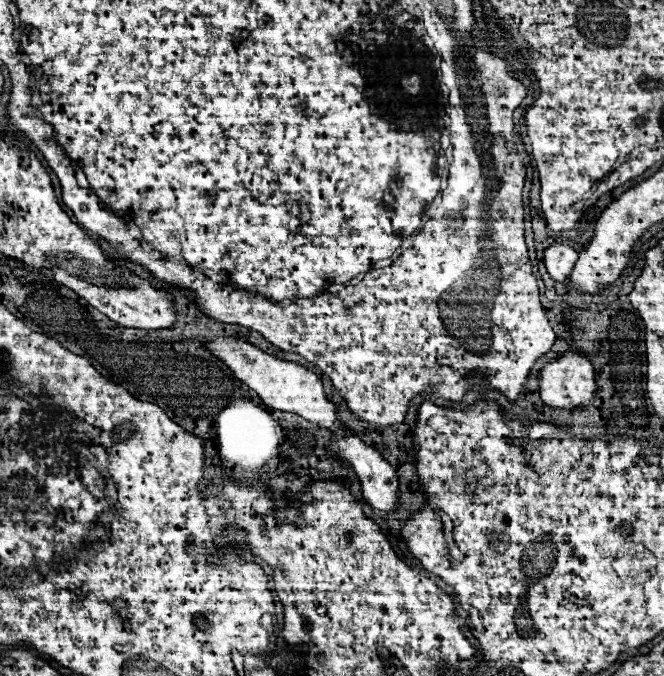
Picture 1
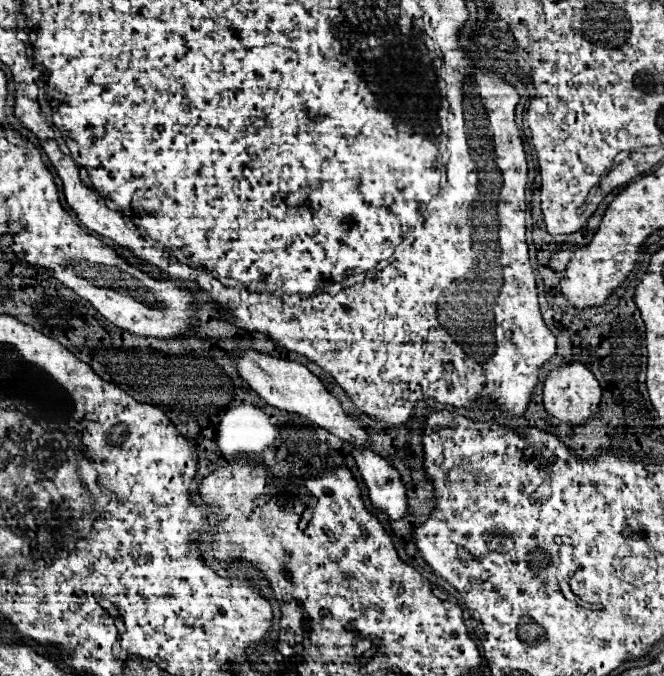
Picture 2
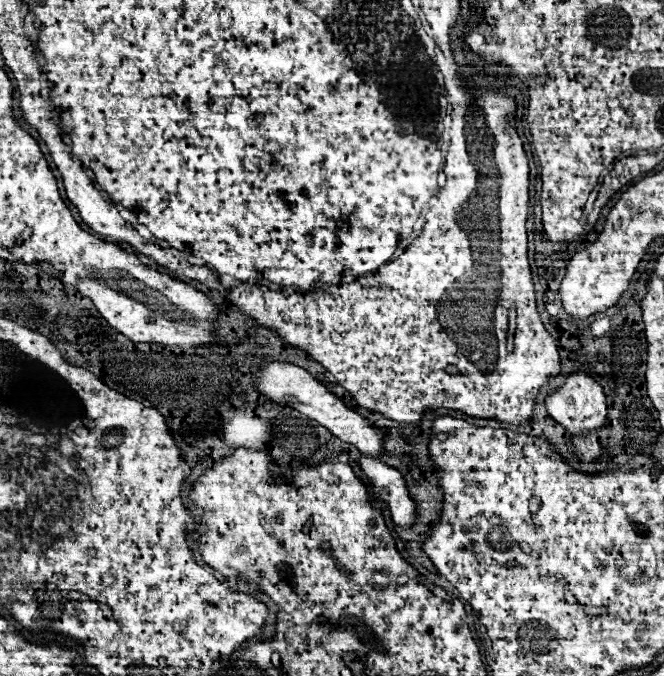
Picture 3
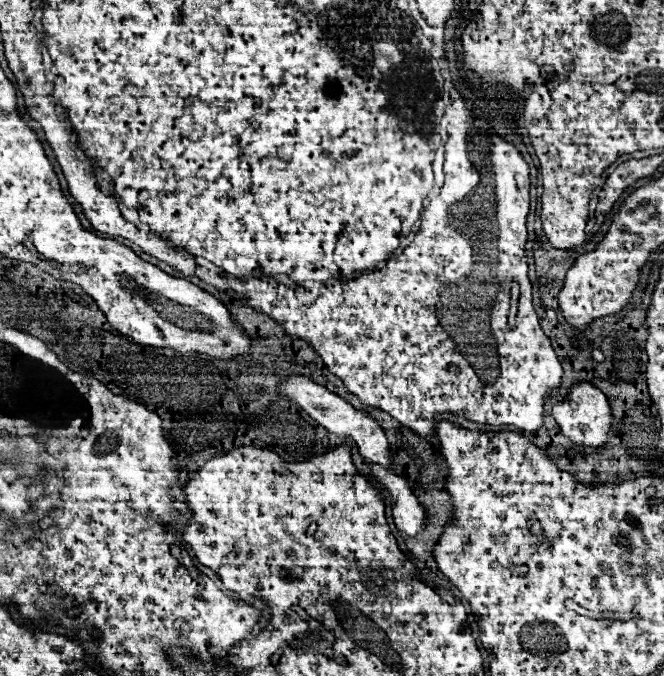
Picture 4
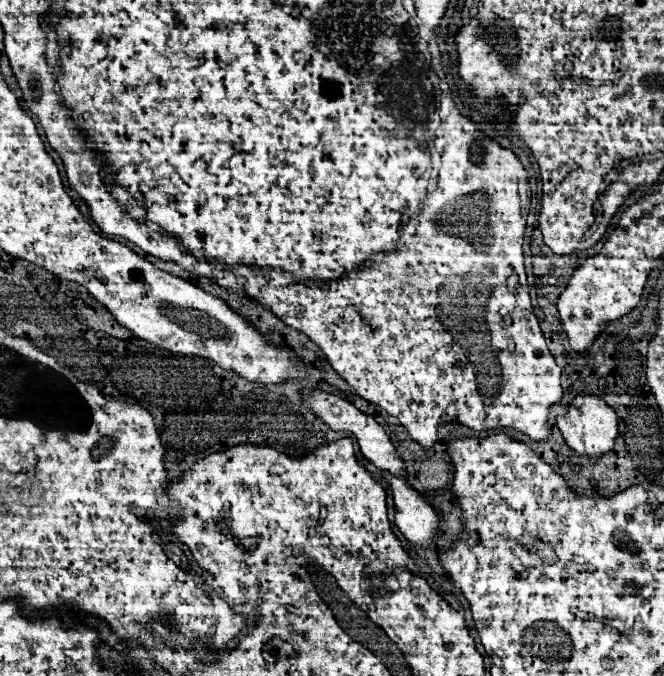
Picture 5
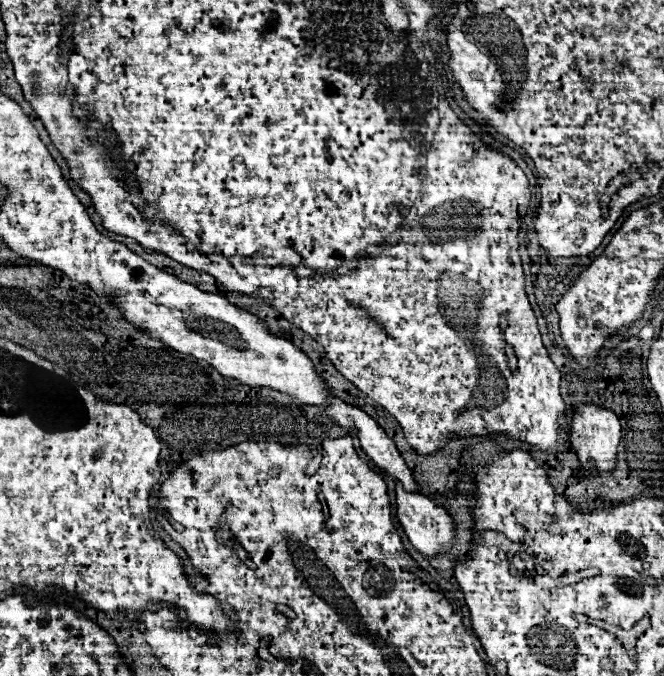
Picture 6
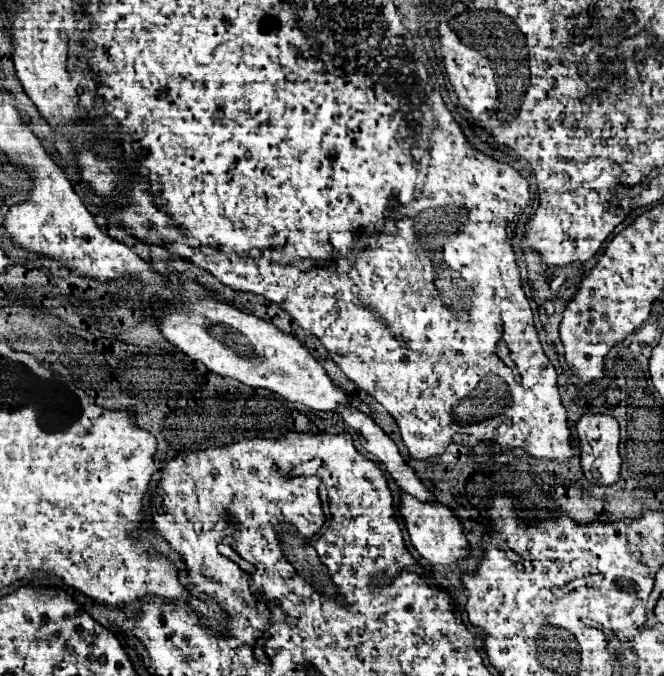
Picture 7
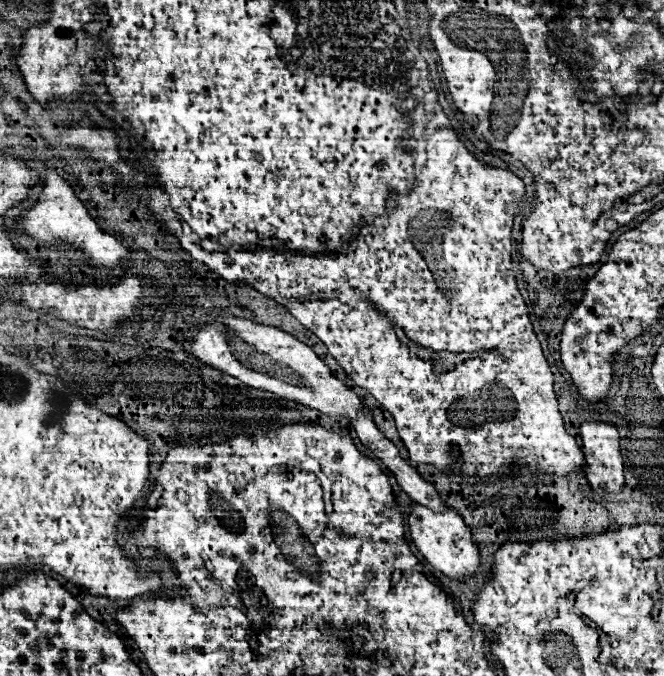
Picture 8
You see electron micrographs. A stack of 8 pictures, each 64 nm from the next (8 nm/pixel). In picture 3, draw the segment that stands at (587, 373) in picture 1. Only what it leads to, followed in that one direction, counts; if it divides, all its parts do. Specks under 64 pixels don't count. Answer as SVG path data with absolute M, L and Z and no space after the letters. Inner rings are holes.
M572 372L562 378L562 386L552 390L546 400L548 414L560 422L570 434L590 434L592 430L598 430L606 420L606 400L602 386L590 378L586 372Z

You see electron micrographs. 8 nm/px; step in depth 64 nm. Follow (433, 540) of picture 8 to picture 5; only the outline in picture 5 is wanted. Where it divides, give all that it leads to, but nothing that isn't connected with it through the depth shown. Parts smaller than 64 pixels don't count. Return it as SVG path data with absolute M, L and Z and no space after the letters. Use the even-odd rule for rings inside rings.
M382 472L382 478L392 488L396 508L394 522L398 530L410 542L428 548L428 540L432 540L438 530L438 512L434 512L434 508L414 488L410 488L404 478L398 478L390 472Z

